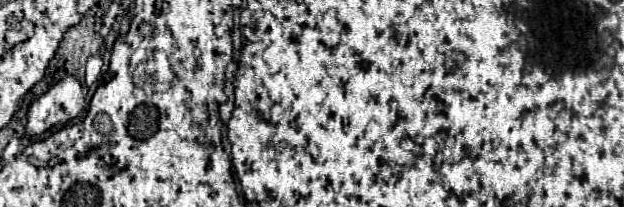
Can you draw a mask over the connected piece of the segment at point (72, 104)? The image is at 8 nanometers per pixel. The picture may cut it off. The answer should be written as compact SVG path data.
M75 77L61 79L29 107L25 133L29 137L35 137L55 125L67 123L85 109L84 98L84 89Z

